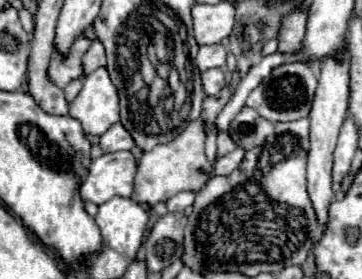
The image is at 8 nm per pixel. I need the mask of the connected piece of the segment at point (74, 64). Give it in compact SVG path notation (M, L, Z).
M83 34L83 36L79 36L79 40L75 40L75 44L71 46L71 52L67 56L59 56L59 52L55 52L55 48L53 48L47 76L51 76L51 82L55 86L65 88L71 80L83 78L81 58L85 56L89 46L91 46L91 40Z

